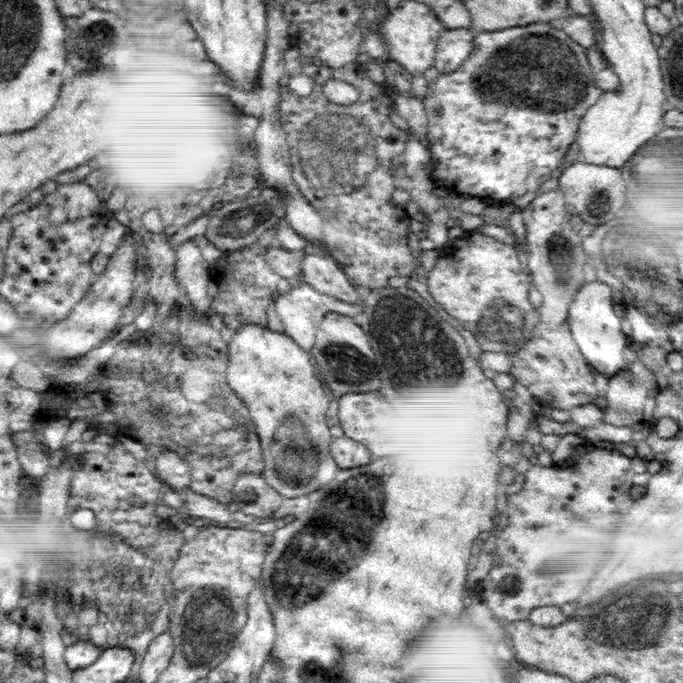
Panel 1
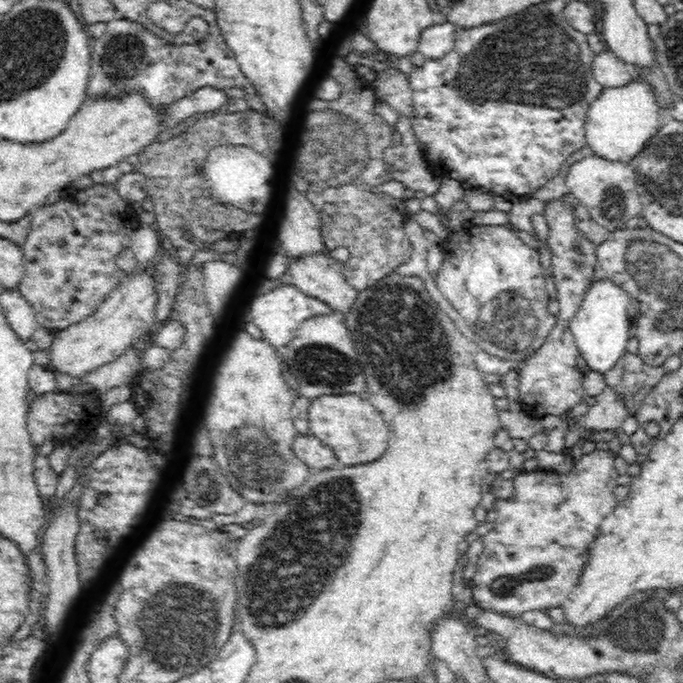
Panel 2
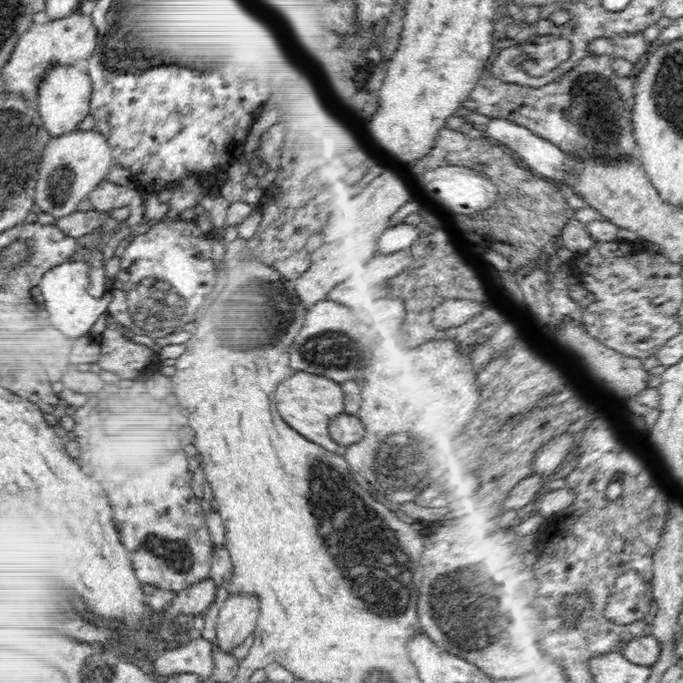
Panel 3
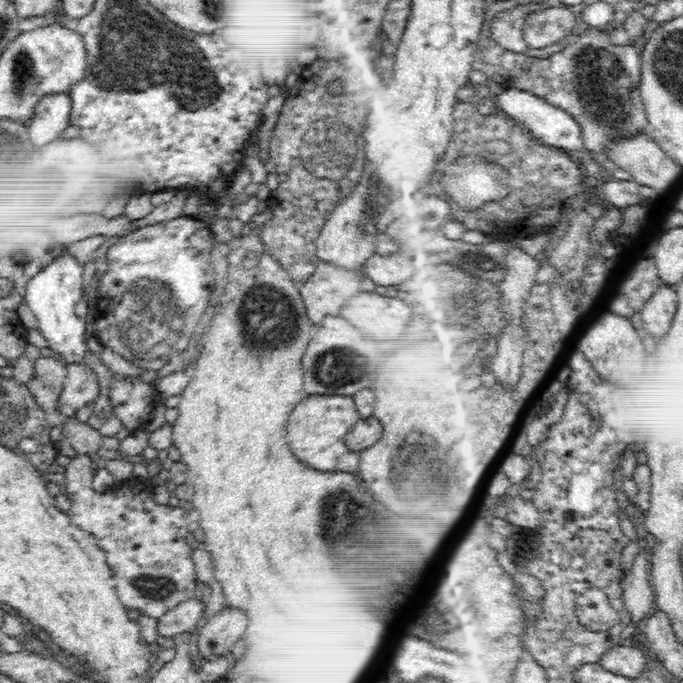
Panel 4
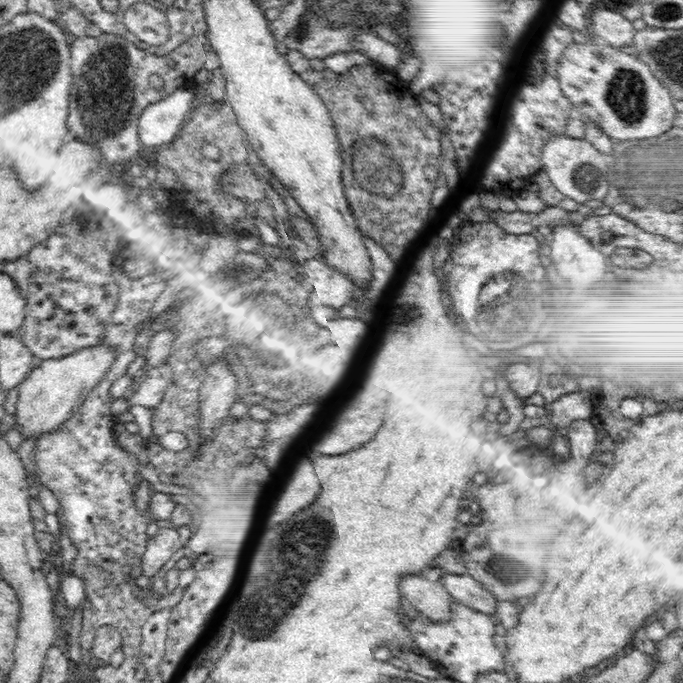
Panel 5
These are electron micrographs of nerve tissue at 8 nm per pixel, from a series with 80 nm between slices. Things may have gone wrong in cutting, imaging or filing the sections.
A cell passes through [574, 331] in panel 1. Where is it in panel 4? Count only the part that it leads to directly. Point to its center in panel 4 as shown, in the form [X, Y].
[51, 295]

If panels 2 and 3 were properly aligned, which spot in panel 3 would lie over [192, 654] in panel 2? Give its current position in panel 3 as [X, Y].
[459, 638]

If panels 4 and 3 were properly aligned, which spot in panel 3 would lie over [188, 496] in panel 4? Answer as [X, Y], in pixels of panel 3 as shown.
[190, 441]

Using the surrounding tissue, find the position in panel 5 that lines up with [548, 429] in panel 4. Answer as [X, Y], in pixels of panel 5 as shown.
[129, 464]

